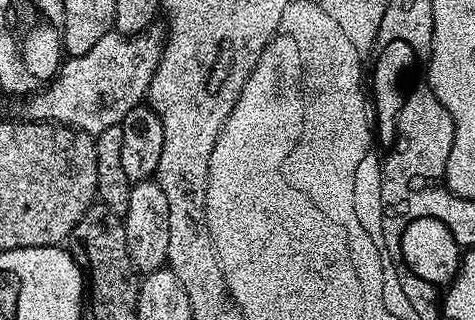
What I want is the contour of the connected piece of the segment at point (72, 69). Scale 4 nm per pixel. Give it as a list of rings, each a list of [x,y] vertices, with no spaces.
[[[113,32],[102,36],[90,52],[77,58],[69,57],[57,70],[55,78],[27,99],[27,117],[72,126],[93,136],[111,126],[119,126],[126,112],[145,101],[148,85],[160,63],[162,38],[152,33]]]

